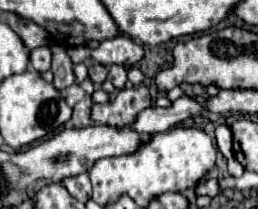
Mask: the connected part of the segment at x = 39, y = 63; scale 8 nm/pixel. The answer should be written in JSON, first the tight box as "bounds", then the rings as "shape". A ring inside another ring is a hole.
{"bounds":[30,48,52,72],"shape":[[[34,48],[30,50],[30,64],[34,66],[34,70],[38,72],[46,72],[50,70],[50,64],[52,64],[52,52],[46,48]]]}

